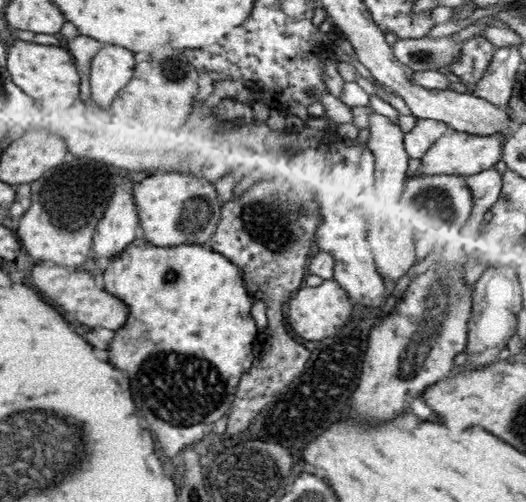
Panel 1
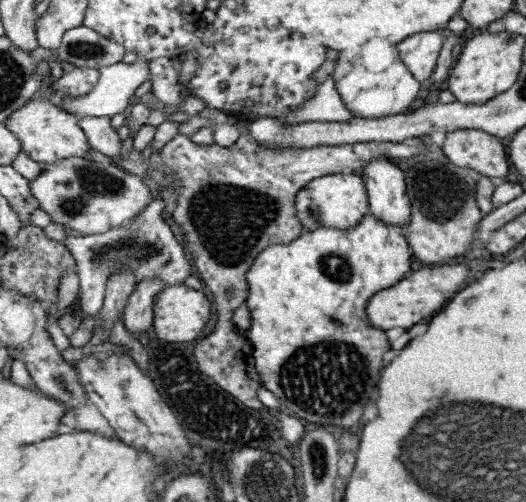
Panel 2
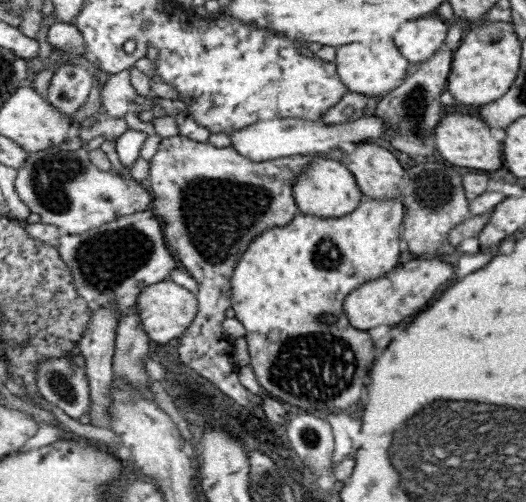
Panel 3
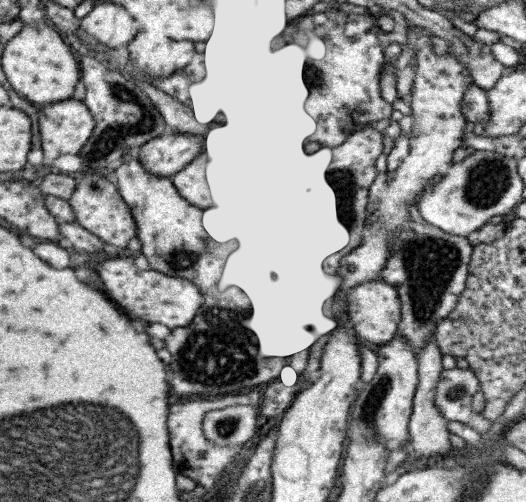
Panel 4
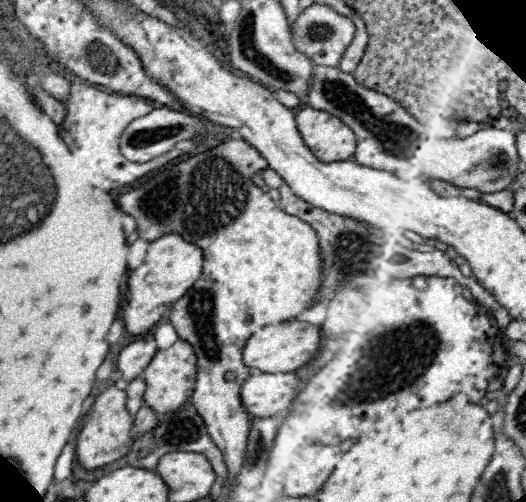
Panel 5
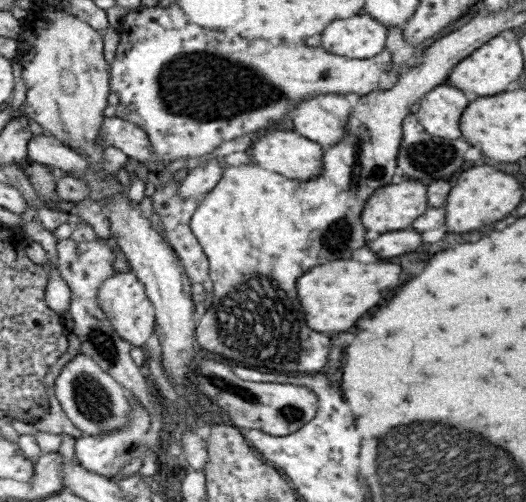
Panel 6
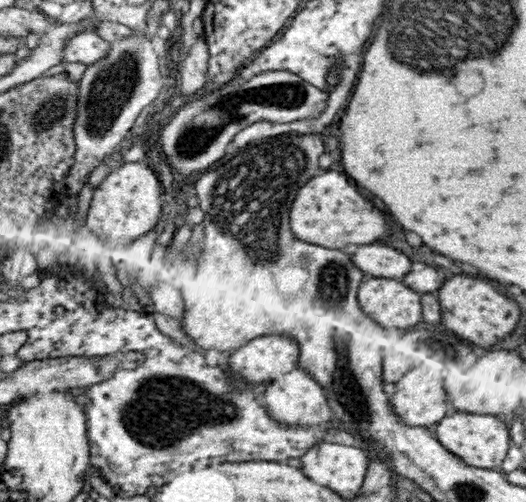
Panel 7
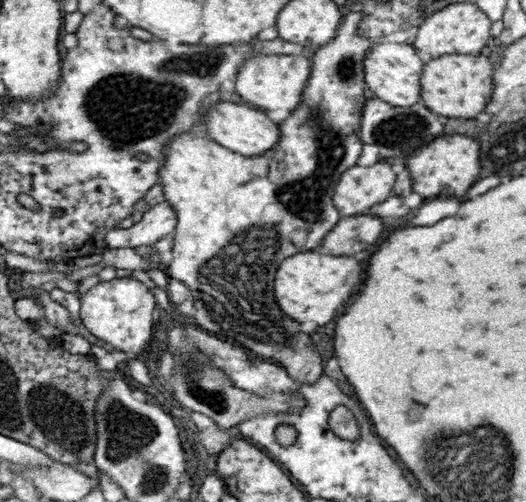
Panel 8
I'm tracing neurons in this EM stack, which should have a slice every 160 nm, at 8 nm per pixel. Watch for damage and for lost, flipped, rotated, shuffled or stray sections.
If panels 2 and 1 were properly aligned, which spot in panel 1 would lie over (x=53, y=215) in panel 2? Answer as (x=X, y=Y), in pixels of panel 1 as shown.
(x=481, y=219)

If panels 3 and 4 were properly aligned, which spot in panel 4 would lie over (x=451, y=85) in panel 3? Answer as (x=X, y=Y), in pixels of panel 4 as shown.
(x=74, y=85)

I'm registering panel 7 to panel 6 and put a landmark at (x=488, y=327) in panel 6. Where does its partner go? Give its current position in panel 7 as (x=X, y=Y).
(x=496, y=178)

